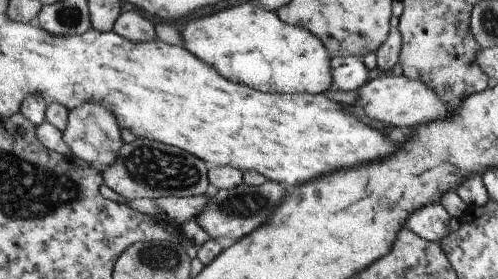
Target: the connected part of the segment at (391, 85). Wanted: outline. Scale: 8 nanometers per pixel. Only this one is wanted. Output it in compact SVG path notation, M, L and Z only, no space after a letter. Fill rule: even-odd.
M383 75L368 81L358 89L355 105L358 110L367 114L369 119L397 127L412 128L430 121L446 118L453 113L453 108L441 101L437 94L419 80L407 76Z

